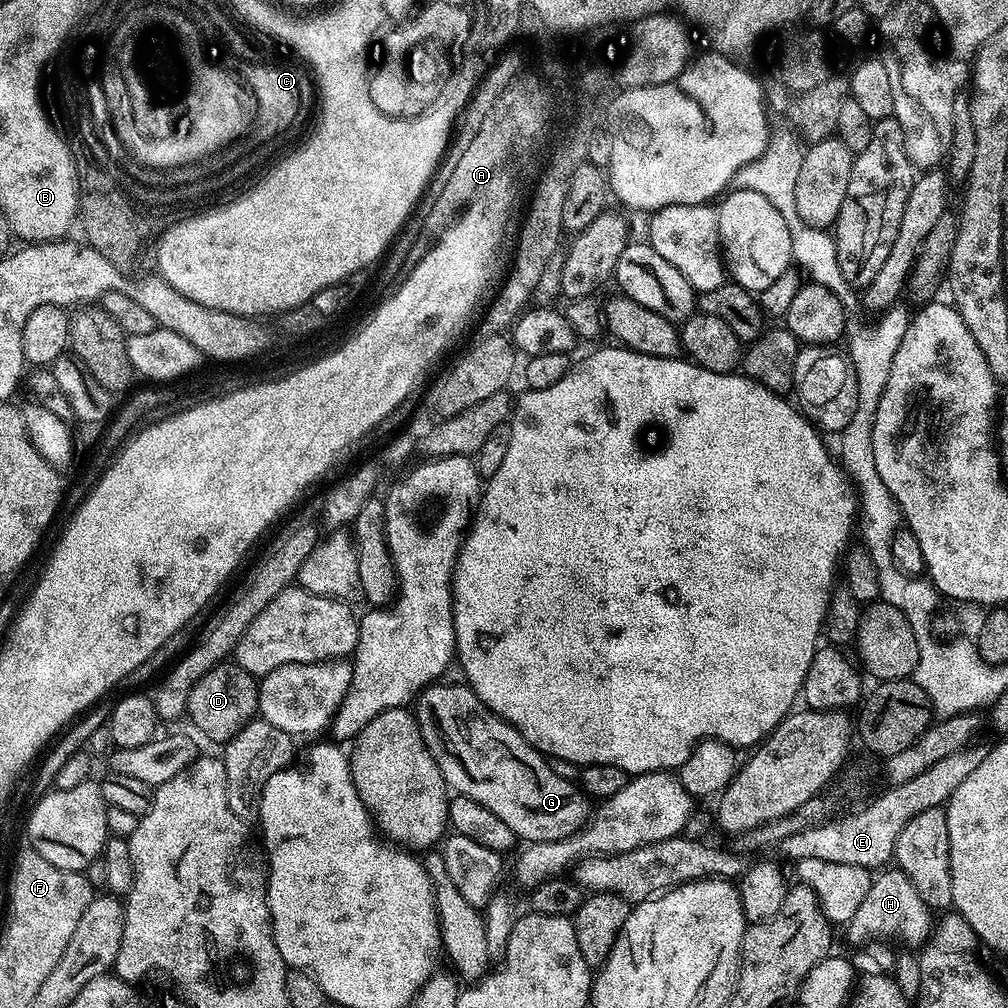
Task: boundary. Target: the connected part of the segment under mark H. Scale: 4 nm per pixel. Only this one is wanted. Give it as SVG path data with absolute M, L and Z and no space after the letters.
M892 866L881 871L873 879L870 890L866 890L866 898L862 898L862 906L858 906L854 918L846 925L849 938L868 940L871 936L892 936L895 932L900 932L901 938L908 943L905 945L922 946L925 944L934 927L926 926L926 924L934 924L934 922L926 922L926 914L924 914L926 910L922 910L920 906L921 896L914 894L914 890L910 892L910 888L916 887L910 886L910 878L900 871L899 867Z

